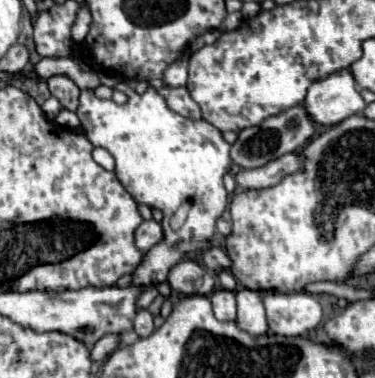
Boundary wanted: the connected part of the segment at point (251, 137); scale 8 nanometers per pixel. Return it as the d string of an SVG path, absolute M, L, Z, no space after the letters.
M296 105L292 109L286 109L284 113L278 113L276 117L268 117L264 119L260 125L256 127L248 127L242 129L238 135L238 141L232 145L230 155L232 161L244 169L256 169L256 167L264 167L268 161L274 161L290 151L298 151L302 149L312 135L316 133L316 123L312 121L312 117L308 115L304 105Z

